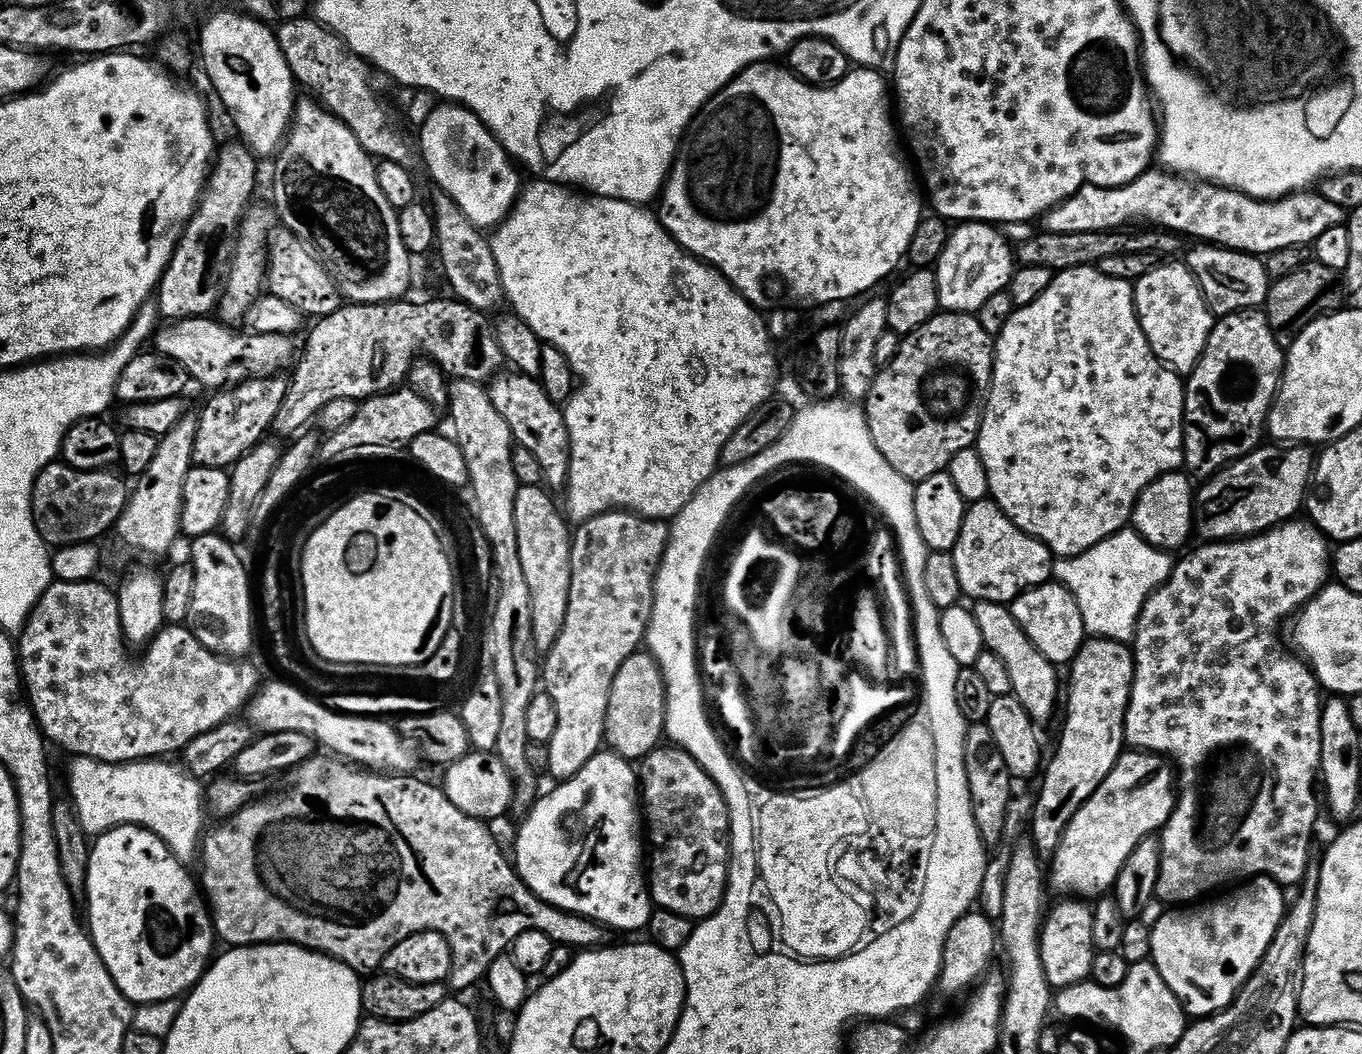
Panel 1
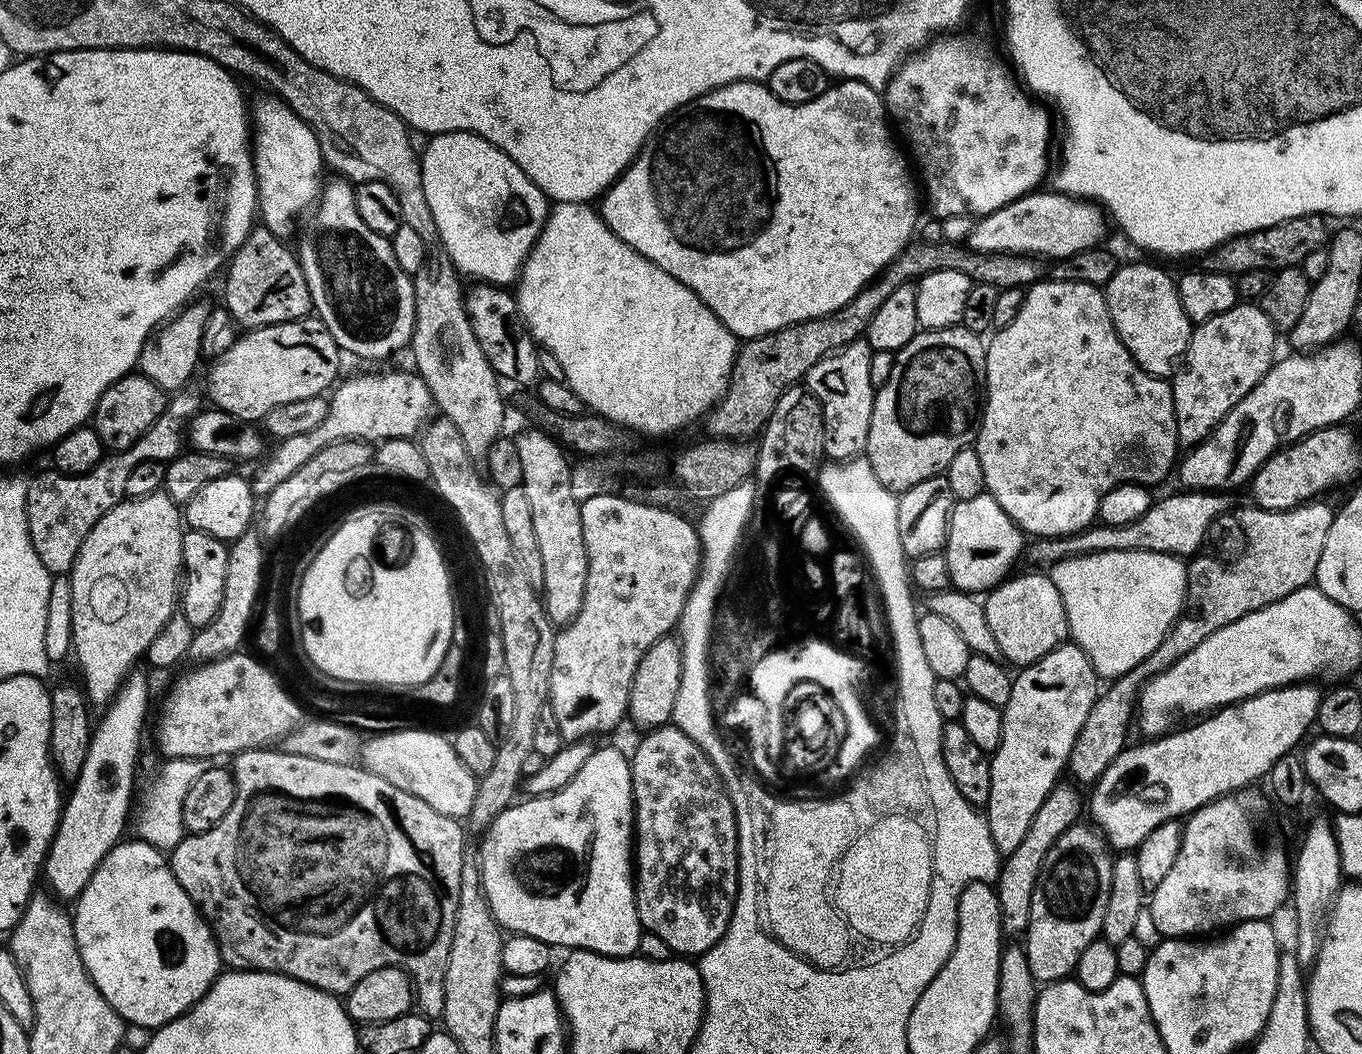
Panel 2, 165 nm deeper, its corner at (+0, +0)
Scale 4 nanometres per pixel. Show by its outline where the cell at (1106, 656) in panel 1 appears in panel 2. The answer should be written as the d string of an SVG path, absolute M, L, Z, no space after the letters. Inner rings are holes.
M1057 786L1052 793L1038 806L1038 814L1034 814L1034 822L1030 822L1030 830L1026 830L1026 838L1018 842L1018 850L1003 857L1002 867L994 887L996 897L1000 900L1000 927L1012 936L1027 933L1030 918L1030 898L1034 894L1040 879L1040 868L1044 864L1046 854L1072 824L1077 823L1080 816L1080 796L1072 788Z

